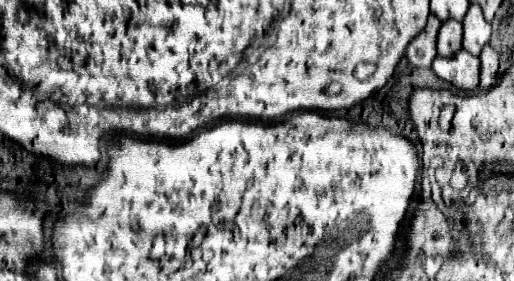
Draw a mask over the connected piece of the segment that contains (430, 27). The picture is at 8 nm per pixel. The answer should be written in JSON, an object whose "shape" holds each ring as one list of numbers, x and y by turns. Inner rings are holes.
{"shape":[[428,16,426,28,408,44,406,48,406,58,412,66,418,68,430,68,432,60,436,58,436,38,440,30,440,20,436,16]]}

